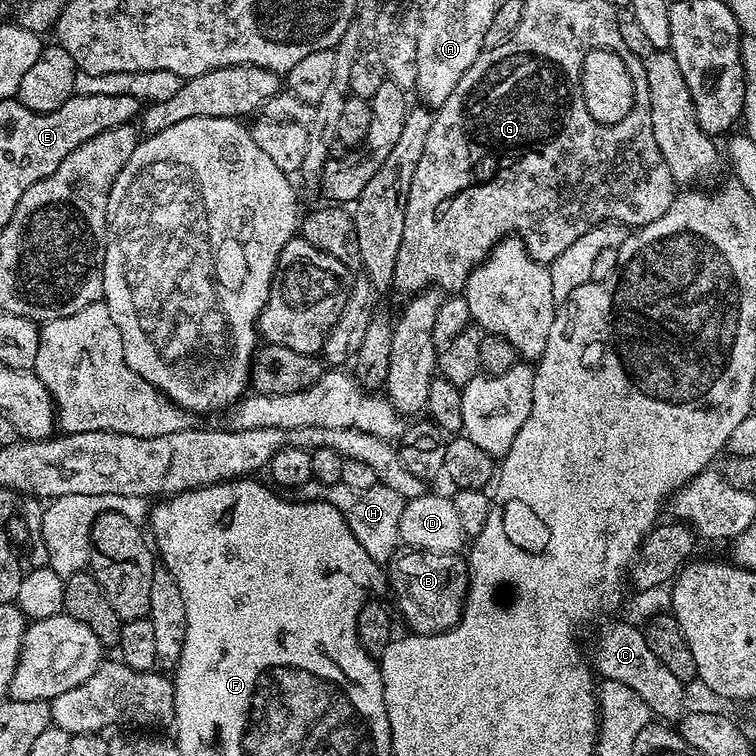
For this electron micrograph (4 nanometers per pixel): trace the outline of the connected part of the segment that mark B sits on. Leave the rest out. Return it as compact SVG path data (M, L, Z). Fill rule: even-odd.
M404 550L404 551L401 551L399 554L393 556L390 563L387 565L386 584L389 584L389 586L392 587L392 596L394 599L396 599L396 608L397 609L395 608L395 611L398 613L398 616L399 616L398 611L400 611L400 616L402 619L404 619L405 626L408 627L405 629L407 629L407 631L409 633L415 634L417 636L436 636L439 632L445 632L446 630L450 630L451 628L453 628L453 626L456 623L458 623L460 621L460 610L461 610L461 608L464 607L464 600L468 596L468 561L467 561L467 559L465 559L465 557L463 555L457 554L455 552L451 552L450 554L434 554L433 552L417 552L415 550Z

